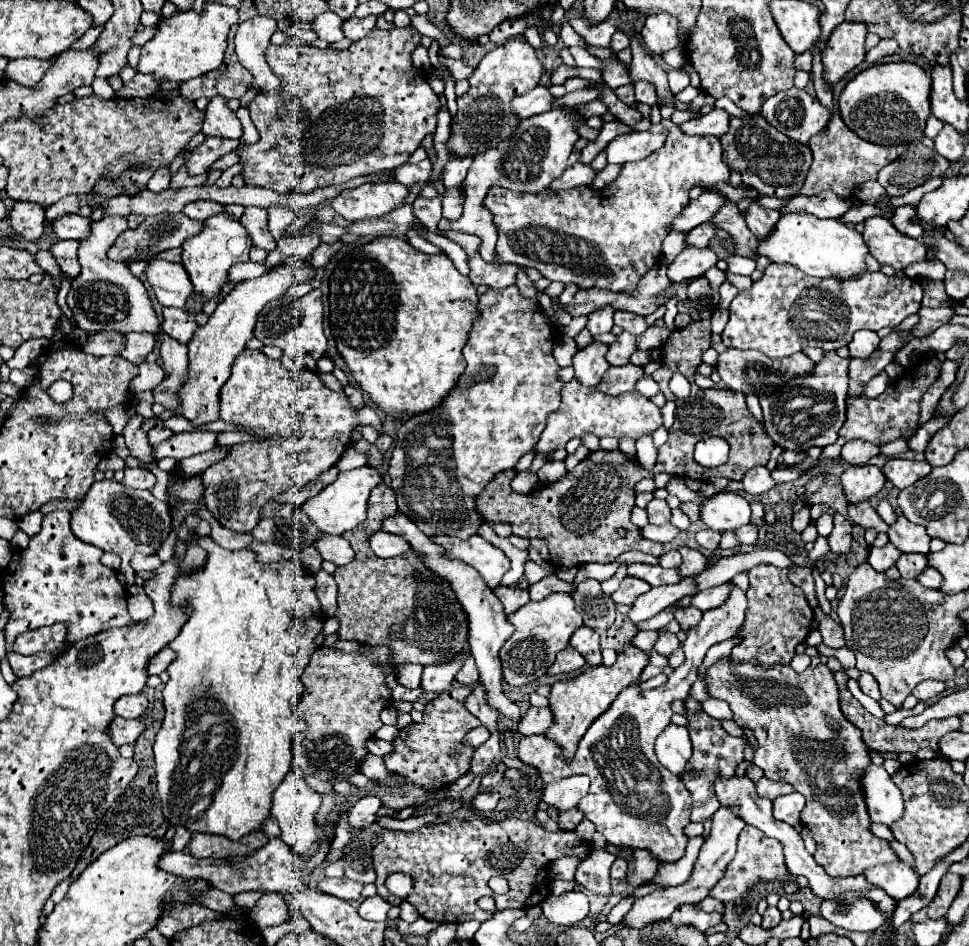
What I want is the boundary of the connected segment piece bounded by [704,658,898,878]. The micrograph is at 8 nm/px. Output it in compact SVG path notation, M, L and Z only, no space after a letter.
M722 658L718 664L712 664L706 670L704 682L712 698L728 702L734 722L754 732L758 748L752 762L764 770L764 776L770 780L788 782L796 792L804 794L806 806L800 814L802 824L812 832L818 844L814 858L828 872L828 876L850 878L876 864L898 860L888 842L876 838L868 828L870 816L860 788L862 770L870 764L868 746L864 744L860 730L844 718L838 704L838 686L826 664L808 666L802 674L796 674L790 666L756 666L756 662L732 662L732 658Z

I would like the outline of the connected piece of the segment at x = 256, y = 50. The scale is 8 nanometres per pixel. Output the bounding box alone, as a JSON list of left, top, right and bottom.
[236,16,280,92]

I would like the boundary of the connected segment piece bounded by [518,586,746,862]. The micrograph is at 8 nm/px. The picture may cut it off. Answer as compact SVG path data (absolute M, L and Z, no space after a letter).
M734 586L726 604L704 612L700 622L686 630L686 642L682 644L686 658L684 664L678 666L660 688L640 690L636 684L624 688L612 706L592 722L570 762L566 762L562 758L562 750L542 734L520 740L520 760L534 764L542 772L544 784L572 774L588 774L592 780L590 792L582 798L578 808L596 824L596 830L604 834L608 842L650 850L660 862L680 860L688 842L682 830L690 822L692 798L682 780L658 762L654 754L654 740L670 724L670 704L676 698L688 698L692 682L698 678L698 666L702 664L708 648L726 638L734 638L744 622L744 612L746 594Z

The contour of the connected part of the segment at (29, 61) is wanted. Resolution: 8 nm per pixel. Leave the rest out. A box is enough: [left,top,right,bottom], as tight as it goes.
[4,58,52,86]

